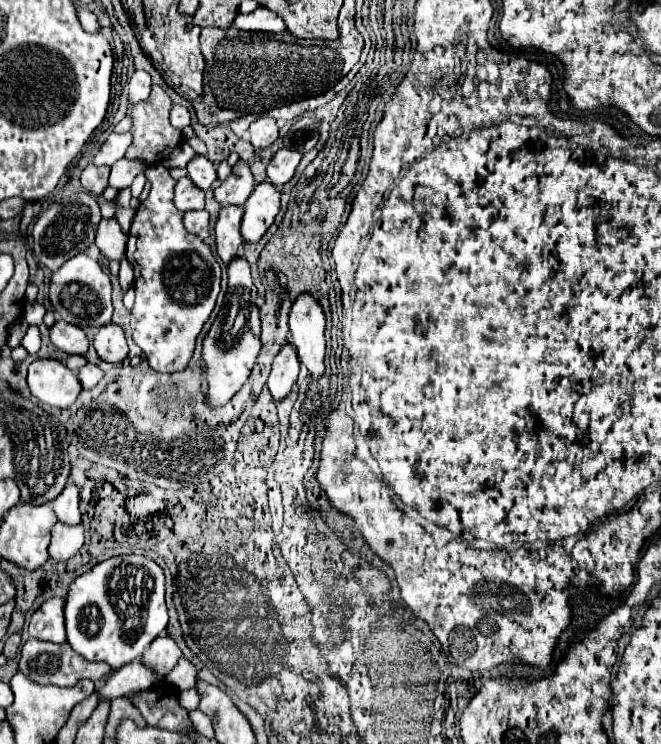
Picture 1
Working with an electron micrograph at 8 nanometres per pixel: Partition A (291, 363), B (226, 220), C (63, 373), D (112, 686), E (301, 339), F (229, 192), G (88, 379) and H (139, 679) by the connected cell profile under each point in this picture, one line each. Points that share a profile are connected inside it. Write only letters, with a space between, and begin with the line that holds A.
A
B
C
D H
E
F
G

